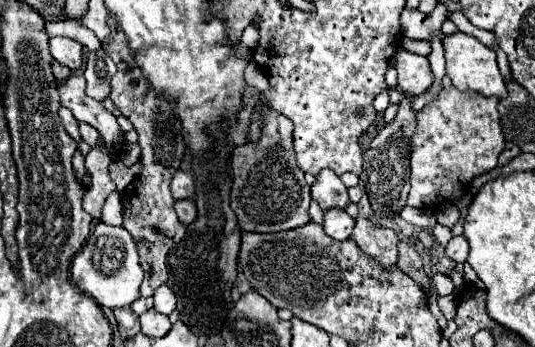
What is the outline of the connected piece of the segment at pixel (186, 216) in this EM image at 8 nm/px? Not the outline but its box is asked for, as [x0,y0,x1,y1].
[174,200,196,224]

